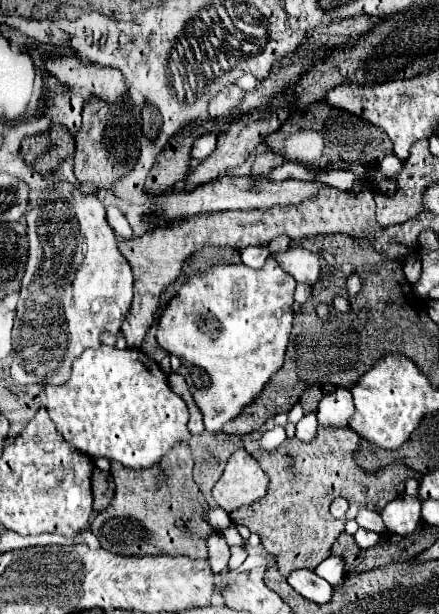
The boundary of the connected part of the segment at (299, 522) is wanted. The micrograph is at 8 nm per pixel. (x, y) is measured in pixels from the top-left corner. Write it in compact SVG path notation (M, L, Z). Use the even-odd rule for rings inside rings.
M319 428L313 442L303 444L297 438L285 440L273 452L255 452L253 456L261 464L263 472L269 476L269 490L251 506L241 506L231 512L235 524L245 524L251 532L259 534L263 548L275 558L277 568L287 576L297 568L313 570L319 562L329 558L331 546L343 532L343 520L335 520L329 514L329 504L335 498L345 498L349 510L345 520L355 518L361 508L381 512L387 502L399 498L405 492L405 480L417 478L421 472L403 468L405 472L395 472L387 468L387 486L369 486L369 472L361 470L353 456L349 454L349 442L357 442L359 434L351 428ZM289 460L293 470L287 470Z

